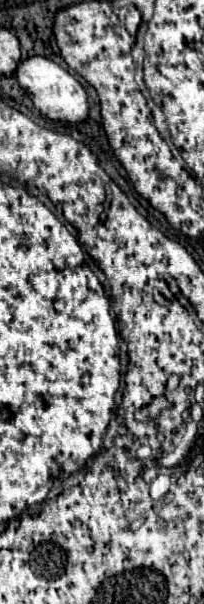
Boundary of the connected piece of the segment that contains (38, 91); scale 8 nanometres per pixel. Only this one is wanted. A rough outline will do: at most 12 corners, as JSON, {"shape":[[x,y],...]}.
{"shape":[[44,56],[16,80],[46,118],[76,124],[88,98],[72,74]]}

